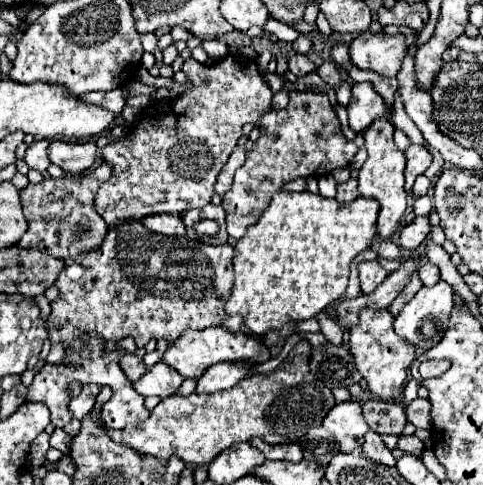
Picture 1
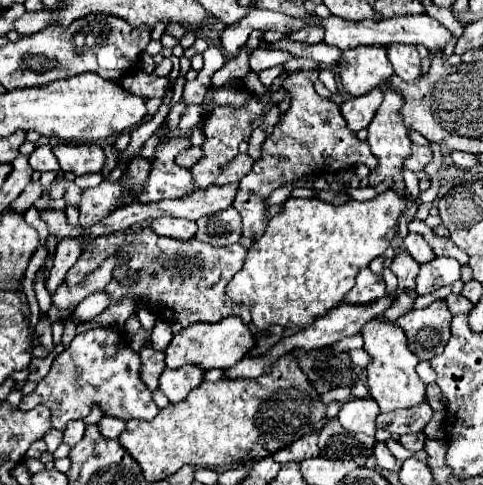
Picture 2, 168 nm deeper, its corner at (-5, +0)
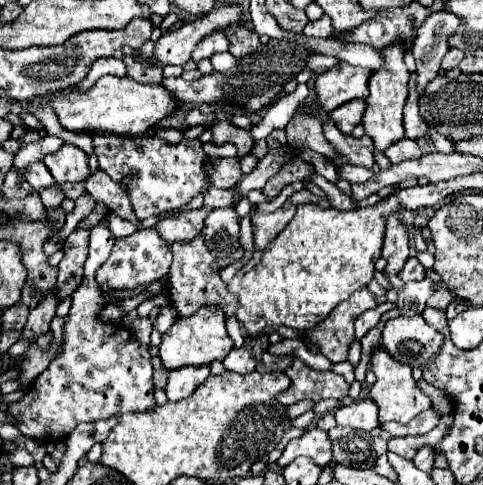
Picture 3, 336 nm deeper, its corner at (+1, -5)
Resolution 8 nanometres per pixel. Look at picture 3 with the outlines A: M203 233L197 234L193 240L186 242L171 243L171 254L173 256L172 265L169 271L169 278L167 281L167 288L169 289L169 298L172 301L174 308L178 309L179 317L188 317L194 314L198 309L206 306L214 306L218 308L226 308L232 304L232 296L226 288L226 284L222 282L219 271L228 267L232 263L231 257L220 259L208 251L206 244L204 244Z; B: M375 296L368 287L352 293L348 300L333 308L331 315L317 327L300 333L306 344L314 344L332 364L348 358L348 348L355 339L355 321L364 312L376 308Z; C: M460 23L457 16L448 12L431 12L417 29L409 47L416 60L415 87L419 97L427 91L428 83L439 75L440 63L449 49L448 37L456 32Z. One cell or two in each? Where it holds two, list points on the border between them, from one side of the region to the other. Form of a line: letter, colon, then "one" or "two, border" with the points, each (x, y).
A: one
B: one
C: one

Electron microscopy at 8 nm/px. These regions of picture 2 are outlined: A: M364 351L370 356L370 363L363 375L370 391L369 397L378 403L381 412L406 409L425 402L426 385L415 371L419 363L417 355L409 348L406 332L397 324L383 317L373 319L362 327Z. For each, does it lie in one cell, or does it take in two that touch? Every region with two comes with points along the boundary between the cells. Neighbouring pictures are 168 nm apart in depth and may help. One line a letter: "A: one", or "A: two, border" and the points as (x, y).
A: one

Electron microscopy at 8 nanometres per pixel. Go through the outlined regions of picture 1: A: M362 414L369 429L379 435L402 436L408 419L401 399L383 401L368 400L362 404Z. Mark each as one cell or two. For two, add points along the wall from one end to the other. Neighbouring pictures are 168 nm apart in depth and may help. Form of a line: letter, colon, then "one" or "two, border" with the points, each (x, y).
A: one

